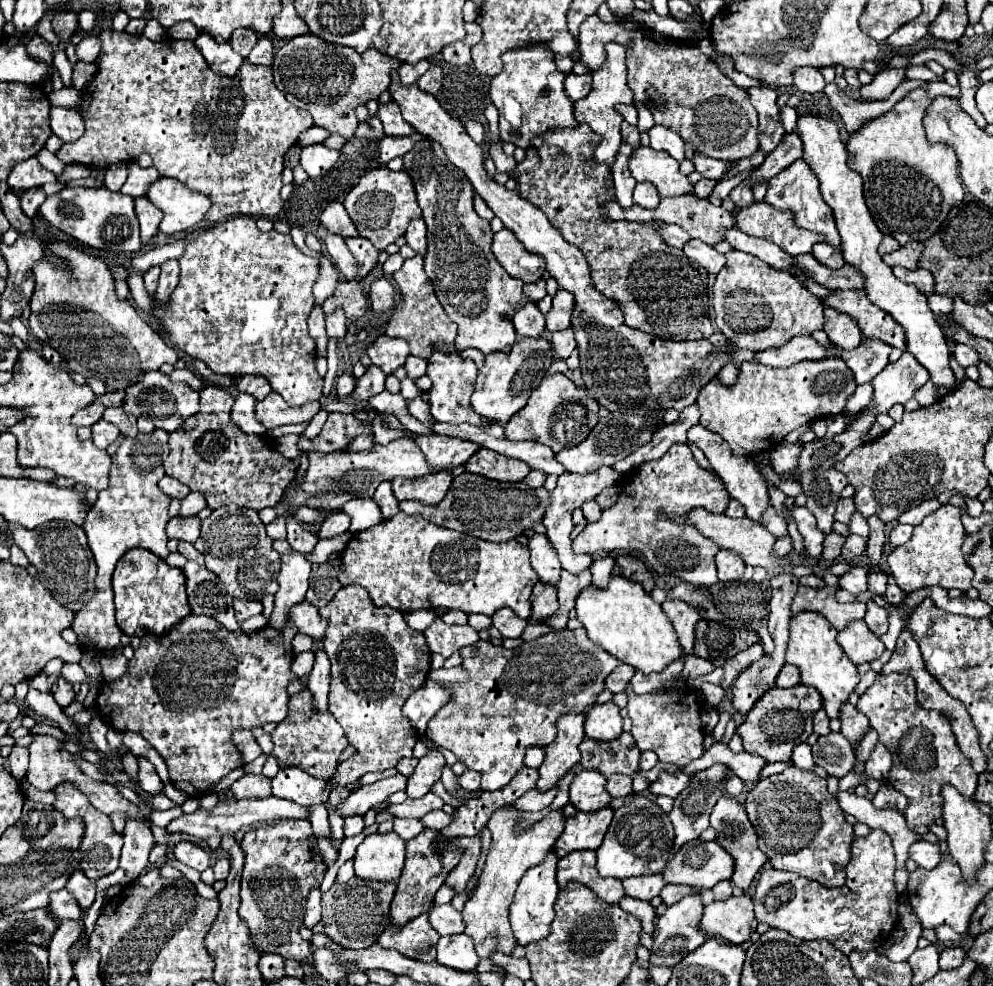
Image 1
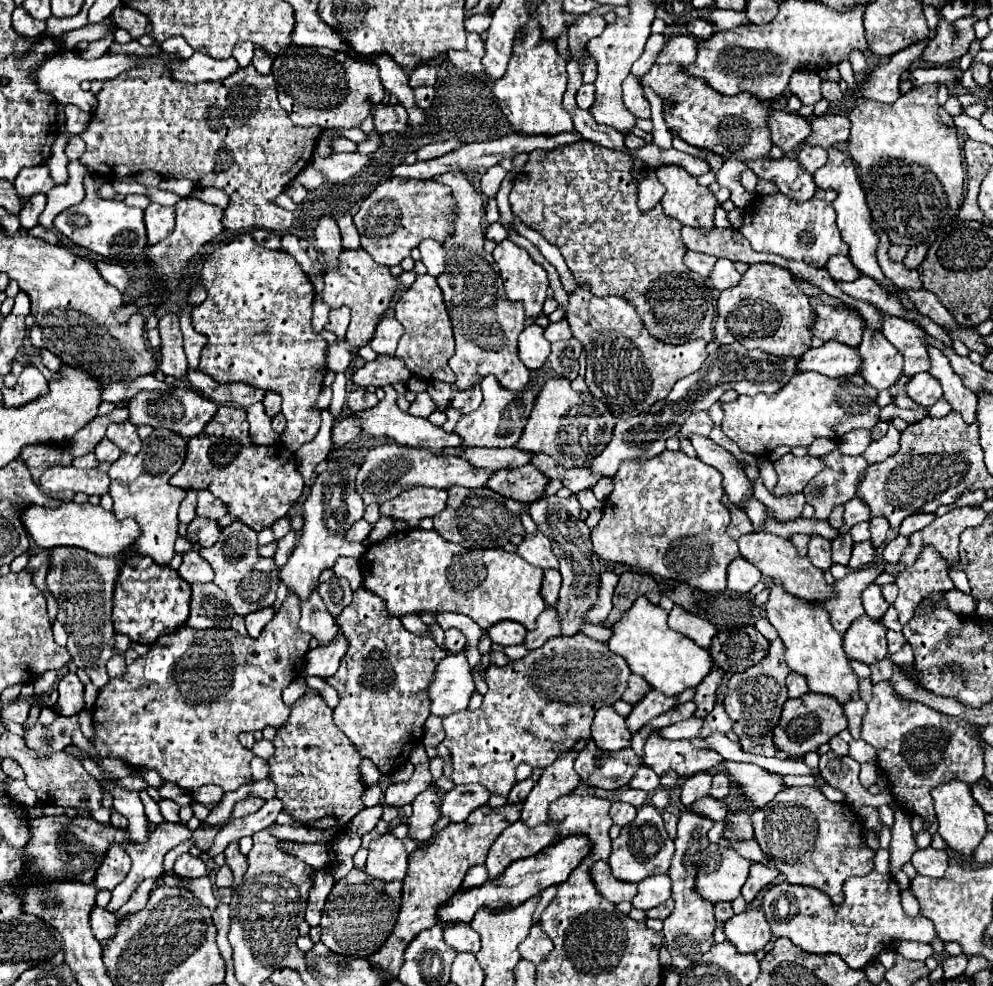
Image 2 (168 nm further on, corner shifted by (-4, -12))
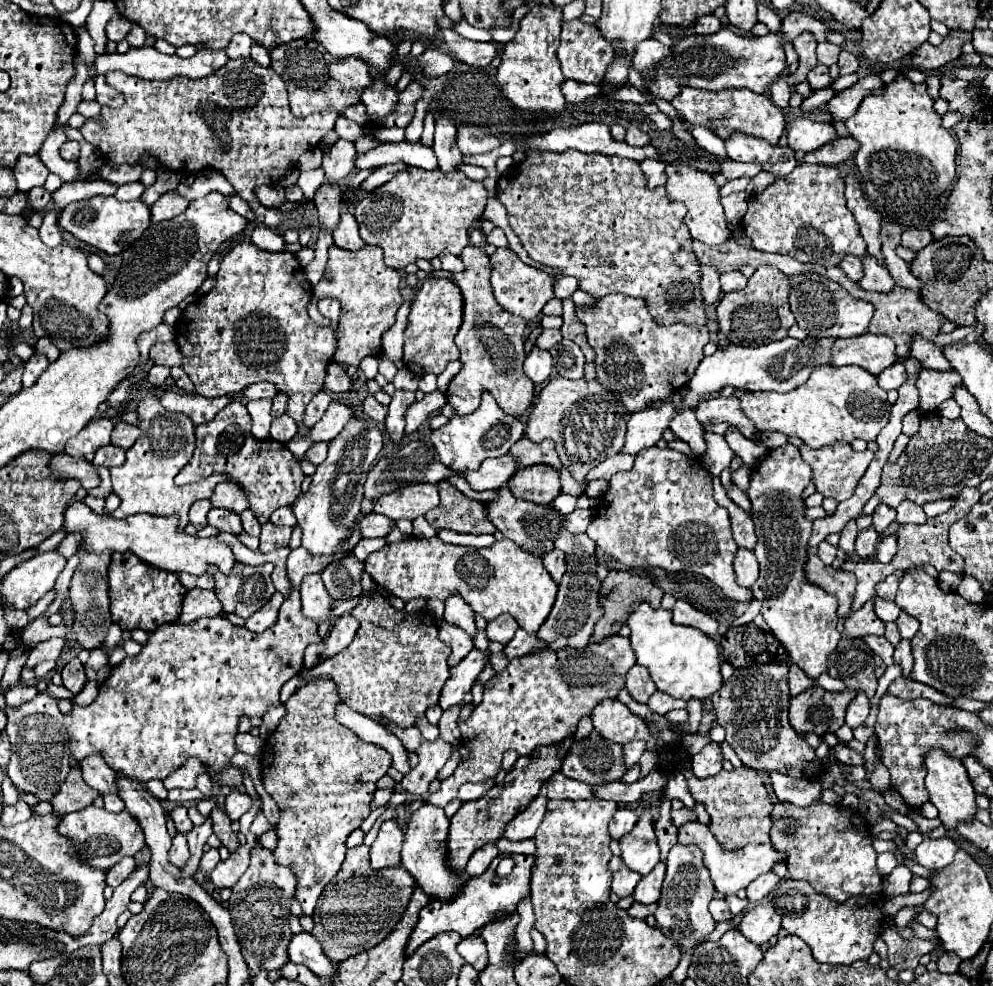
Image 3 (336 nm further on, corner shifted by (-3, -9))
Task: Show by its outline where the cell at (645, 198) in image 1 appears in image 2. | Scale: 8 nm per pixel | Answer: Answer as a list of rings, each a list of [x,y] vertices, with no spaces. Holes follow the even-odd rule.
[[[649,168],[645,174],[645,180],[641,180],[641,184],[639,184],[639,208],[643,212],[651,210],[657,202],[661,202],[663,194],[665,194],[663,184],[657,180],[655,170]]]

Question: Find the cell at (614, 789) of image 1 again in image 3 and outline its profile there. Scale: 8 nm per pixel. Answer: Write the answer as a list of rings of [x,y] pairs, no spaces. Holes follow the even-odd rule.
[[[620,807],[620,809],[614,813],[612,821],[610,821],[610,837],[612,837],[612,839],[624,837],[624,833],[630,833],[630,831],[632,831],[632,827],[634,827],[636,821],[638,821],[638,815],[636,815],[634,809]]]

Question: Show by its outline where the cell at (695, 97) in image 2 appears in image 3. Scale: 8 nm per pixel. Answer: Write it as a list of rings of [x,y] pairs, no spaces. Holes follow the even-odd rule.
[[[680,87],[680,93],[670,103],[686,123],[702,125],[720,139],[728,139],[734,133],[748,133],[766,139],[770,145],[776,145],[786,125],[782,111],[766,95],[758,95],[744,87],[728,91],[702,91],[692,87]]]

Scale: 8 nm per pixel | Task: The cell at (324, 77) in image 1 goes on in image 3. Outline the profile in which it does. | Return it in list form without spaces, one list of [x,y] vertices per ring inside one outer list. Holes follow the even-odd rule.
[[[310,37],[290,41],[288,45],[278,45],[270,51],[270,57],[272,69],[284,79],[288,87],[288,101],[294,117],[308,117],[312,113],[330,109],[344,113],[344,109],[354,107],[360,101],[362,91],[374,81],[364,61],[332,57],[320,43],[312,41]]]

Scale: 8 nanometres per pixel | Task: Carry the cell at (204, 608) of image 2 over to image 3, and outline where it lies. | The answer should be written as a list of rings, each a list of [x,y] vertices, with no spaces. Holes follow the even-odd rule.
[[[190,589],[182,601],[178,623],[192,623],[198,619],[212,619],[224,615],[224,605],[218,595],[208,589]]]

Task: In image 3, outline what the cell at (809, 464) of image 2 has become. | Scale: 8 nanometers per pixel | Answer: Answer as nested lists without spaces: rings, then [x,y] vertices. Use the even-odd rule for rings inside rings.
[[[788,443],[772,449],[764,463],[752,469],[748,497],[752,501],[752,521],[758,535],[754,553],[760,563],[760,577],[752,585],[752,593],[762,603],[762,615],[774,637],[786,649],[790,661],[806,671],[808,677],[818,679],[818,675],[828,671],[830,655],[836,651],[842,633],[838,627],[836,597],[804,579],[812,521],[802,515],[804,503],[800,495],[810,479],[810,465],[800,457],[800,451]]]

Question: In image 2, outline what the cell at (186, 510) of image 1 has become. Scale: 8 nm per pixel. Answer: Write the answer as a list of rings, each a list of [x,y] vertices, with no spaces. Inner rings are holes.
[[[205,490],[199,492],[197,516],[207,516],[211,520],[219,520],[225,514],[227,514],[227,508],[225,508],[225,504],[221,504],[221,500],[217,500],[217,496],[213,496],[211,492],[205,492]]]

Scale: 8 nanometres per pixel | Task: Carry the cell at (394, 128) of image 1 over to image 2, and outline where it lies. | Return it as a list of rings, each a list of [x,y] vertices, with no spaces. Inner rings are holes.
[[[375,104],[373,106],[375,130],[385,132],[403,132],[407,128],[407,112],[401,104]]]

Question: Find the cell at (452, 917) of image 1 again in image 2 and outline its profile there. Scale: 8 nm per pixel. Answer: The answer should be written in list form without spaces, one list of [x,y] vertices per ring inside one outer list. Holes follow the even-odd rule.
[[[447,924],[445,928],[445,942],[455,948],[457,952],[471,952],[477,954],[481,944],[477,932],[469,924]]]

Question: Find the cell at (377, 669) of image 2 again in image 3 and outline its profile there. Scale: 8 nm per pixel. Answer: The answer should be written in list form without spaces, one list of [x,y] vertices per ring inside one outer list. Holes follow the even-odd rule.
[[[376,589],[364,591],[364,595],[360,597],[360,603],[350,611],[350,615],[360,621],[360,627],[352,643],[344,651],[340,651],[336,657],[330,657],[328,661],[322,661],[320,665],[312,669],[304,669],[300,677],[304,681],[332,679],[344,703],[352,707],[354,711],[370,717],[376,723],[380,719],[388,719],[402,729],[414,727],[416,721],[424,717],[424,711],[438,703],[440,689],[444,687],[444,681],[448,679],[446,659],[450,655],[450,649],[438,639],[438,627],[434,623],[434,617],[428,611],[420,611],[416,615],[406,613],[406,611],[396,611],[390,605],[388,597],[384,597]]]

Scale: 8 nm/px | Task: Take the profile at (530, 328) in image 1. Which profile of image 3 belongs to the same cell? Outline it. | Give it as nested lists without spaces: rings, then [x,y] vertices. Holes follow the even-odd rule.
[[[536,345],[524,359],[524,373],[536,383],[544,383],[552,373],[552,355],[544,349],[538,349]]]

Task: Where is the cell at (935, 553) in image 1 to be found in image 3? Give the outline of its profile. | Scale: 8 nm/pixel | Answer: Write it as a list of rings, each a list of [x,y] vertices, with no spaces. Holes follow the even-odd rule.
[[[900,611],[900,619],[896,623],[900,627],[902,639],[912,639],[916,635],[916,631],[918,631],[918,621],[912,615],[908,615],[906,611]]]

